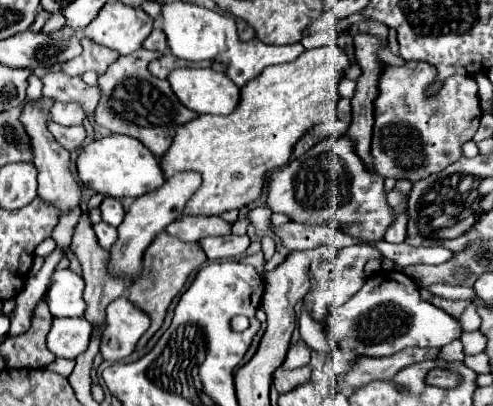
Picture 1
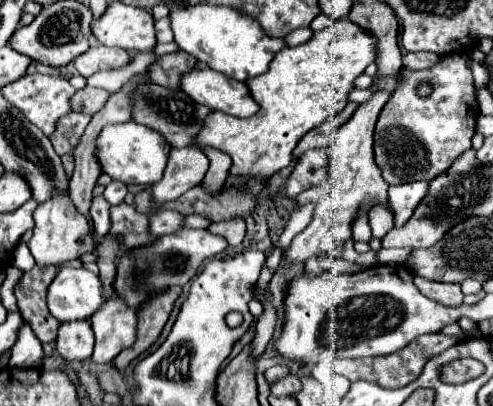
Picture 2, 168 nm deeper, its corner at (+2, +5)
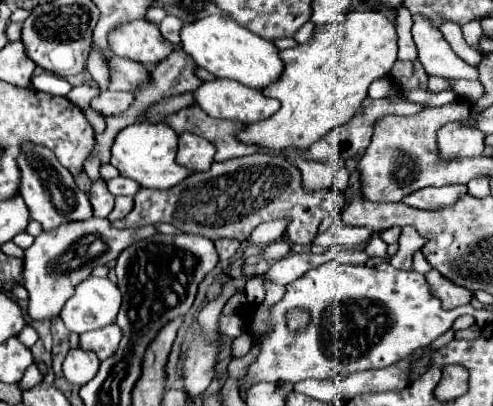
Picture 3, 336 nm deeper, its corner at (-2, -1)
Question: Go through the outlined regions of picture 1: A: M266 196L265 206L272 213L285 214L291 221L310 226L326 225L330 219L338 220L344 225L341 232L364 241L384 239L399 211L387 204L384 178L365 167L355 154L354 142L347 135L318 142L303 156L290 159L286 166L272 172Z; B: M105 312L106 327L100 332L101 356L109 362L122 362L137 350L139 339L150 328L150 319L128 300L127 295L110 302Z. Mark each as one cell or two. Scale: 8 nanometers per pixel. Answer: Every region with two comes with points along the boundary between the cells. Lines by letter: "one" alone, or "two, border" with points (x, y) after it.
A: one
B: one

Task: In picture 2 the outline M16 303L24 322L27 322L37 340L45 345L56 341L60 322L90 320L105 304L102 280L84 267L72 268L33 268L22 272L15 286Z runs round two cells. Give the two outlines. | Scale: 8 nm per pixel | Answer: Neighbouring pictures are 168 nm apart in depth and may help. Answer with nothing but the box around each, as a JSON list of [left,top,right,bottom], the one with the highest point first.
[[15,264,60,345],[46,267,105,322]]

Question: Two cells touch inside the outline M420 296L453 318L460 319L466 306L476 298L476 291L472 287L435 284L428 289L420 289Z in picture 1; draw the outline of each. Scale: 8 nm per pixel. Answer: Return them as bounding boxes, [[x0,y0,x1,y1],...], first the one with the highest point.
[[428,284,476,300],[420,289,471,319]]

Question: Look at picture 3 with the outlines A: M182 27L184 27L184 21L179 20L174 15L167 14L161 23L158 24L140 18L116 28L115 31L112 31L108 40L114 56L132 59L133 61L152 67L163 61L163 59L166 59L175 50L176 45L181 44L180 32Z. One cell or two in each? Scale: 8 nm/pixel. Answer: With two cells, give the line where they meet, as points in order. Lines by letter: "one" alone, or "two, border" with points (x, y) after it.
A: two, border (158, 24), (160, 33), (175, 45)

